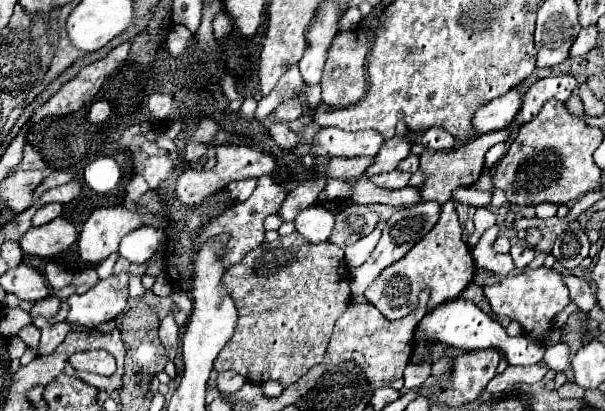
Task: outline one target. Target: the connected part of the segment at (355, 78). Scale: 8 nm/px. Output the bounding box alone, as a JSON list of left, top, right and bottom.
[321,30,369,108]

